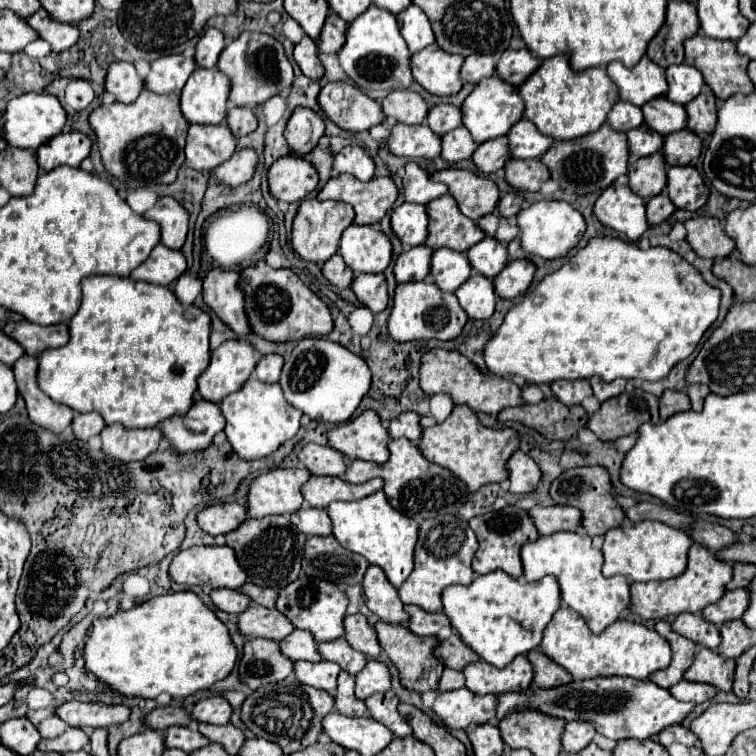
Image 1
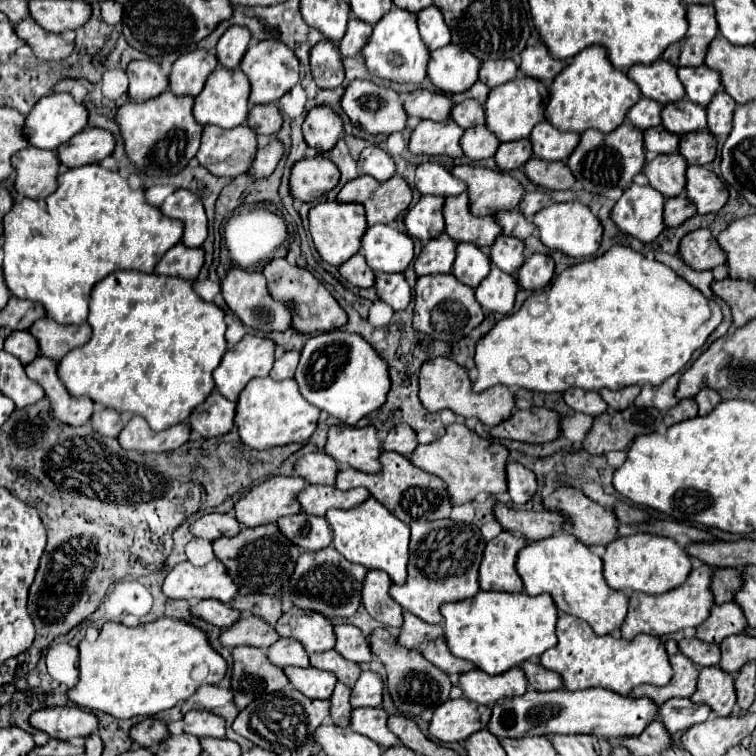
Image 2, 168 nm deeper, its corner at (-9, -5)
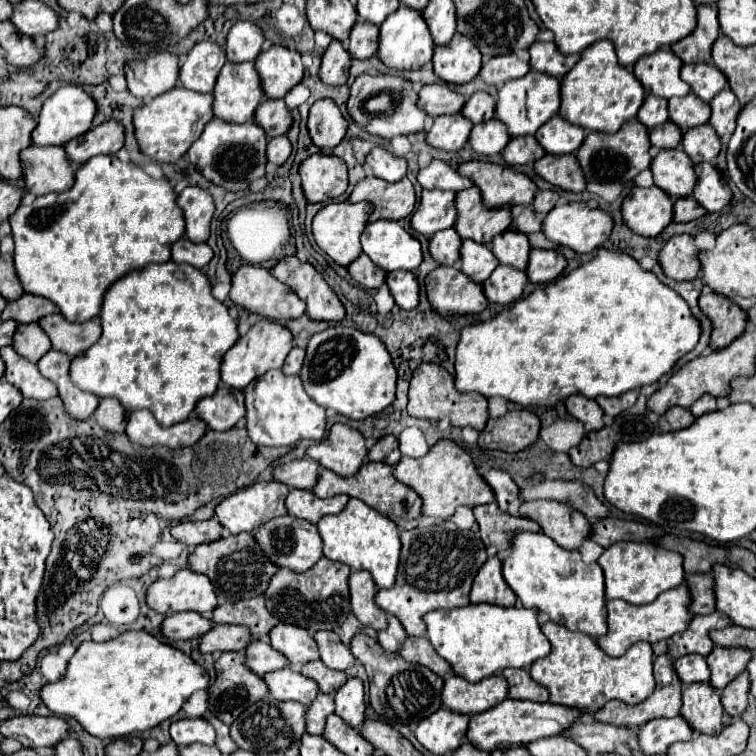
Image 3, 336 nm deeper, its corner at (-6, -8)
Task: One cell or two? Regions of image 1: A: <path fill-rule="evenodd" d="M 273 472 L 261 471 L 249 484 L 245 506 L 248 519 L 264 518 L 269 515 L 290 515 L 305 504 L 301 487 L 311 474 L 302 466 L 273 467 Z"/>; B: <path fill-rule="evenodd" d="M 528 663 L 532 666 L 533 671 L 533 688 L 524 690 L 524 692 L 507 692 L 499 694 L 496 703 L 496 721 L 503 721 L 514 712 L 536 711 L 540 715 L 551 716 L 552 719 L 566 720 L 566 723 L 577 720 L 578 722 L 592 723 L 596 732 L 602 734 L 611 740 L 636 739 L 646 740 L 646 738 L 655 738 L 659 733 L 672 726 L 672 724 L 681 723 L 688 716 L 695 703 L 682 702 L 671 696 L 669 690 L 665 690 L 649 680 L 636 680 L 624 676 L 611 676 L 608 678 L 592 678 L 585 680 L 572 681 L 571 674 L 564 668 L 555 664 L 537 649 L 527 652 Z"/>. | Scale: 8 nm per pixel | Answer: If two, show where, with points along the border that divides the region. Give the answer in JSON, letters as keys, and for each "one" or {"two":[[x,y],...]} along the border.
{"A":"one","B":{"two":[[572,681],[552,687],[536,686],[533,688]]}}

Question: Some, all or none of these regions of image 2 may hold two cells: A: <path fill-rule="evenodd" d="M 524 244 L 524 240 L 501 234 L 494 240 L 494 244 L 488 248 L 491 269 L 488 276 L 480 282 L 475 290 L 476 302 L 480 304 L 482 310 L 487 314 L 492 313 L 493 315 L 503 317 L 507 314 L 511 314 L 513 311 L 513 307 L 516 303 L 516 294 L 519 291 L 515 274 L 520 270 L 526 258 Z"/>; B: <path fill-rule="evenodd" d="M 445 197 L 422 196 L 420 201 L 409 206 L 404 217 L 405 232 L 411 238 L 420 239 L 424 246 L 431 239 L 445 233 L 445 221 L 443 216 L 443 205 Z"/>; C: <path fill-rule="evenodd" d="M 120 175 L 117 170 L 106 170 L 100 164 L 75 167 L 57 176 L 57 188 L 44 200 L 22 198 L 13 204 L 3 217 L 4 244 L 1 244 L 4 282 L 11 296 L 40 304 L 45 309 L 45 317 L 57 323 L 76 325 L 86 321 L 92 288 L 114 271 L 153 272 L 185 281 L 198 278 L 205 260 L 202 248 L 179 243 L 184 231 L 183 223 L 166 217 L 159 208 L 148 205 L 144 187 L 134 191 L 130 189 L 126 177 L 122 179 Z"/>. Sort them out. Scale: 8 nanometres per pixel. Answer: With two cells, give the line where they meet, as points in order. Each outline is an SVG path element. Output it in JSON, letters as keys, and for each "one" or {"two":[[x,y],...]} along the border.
{"A":{"two":[[491,266],[494,265],[503,272],[514,274]]},"B":"one","C":{"two":[[178,242],[157,261],[153,266],[153,272]]}}

